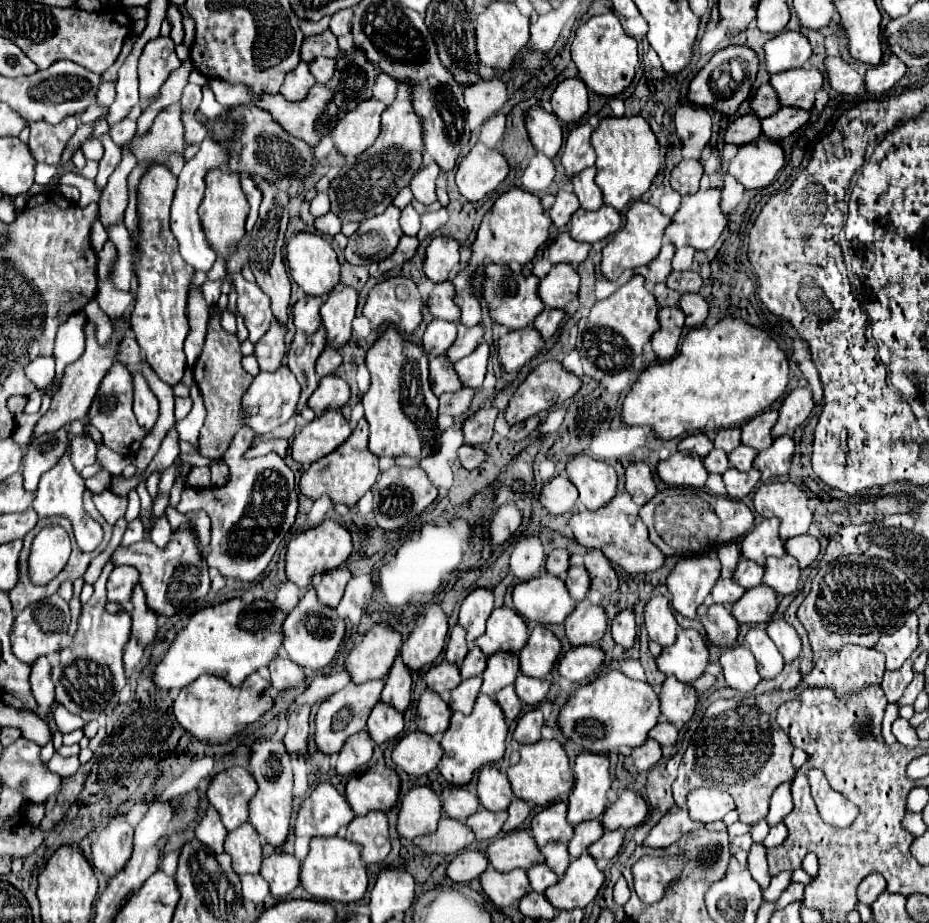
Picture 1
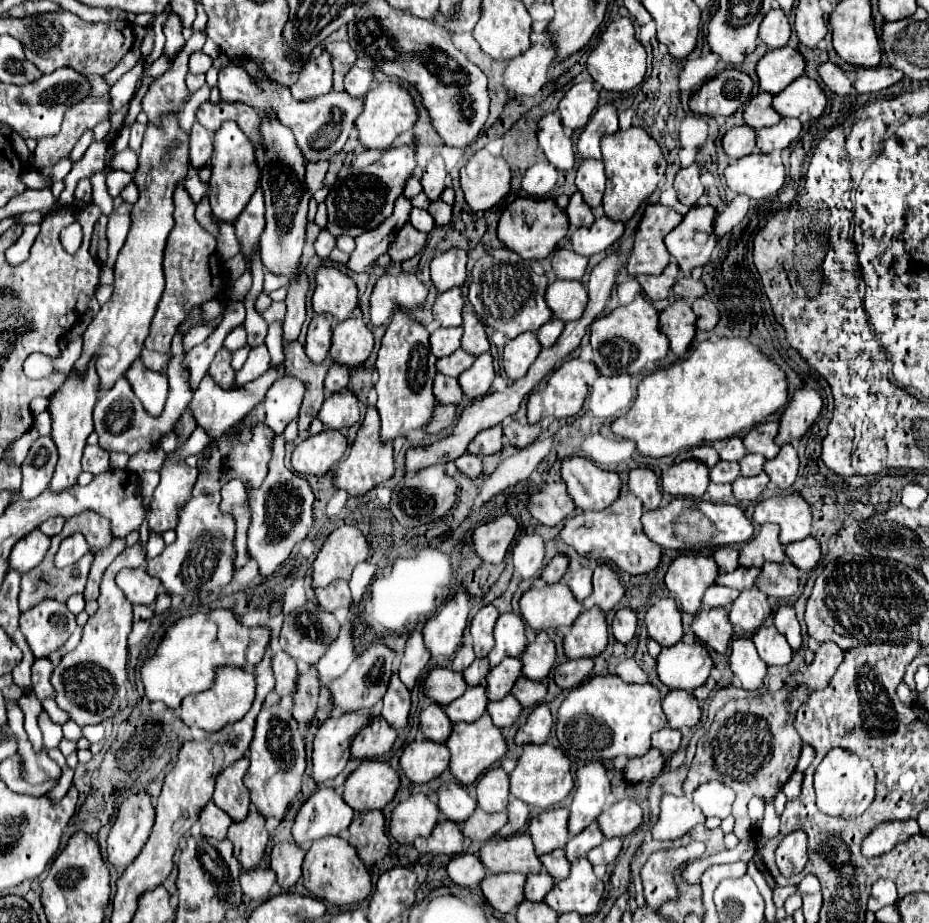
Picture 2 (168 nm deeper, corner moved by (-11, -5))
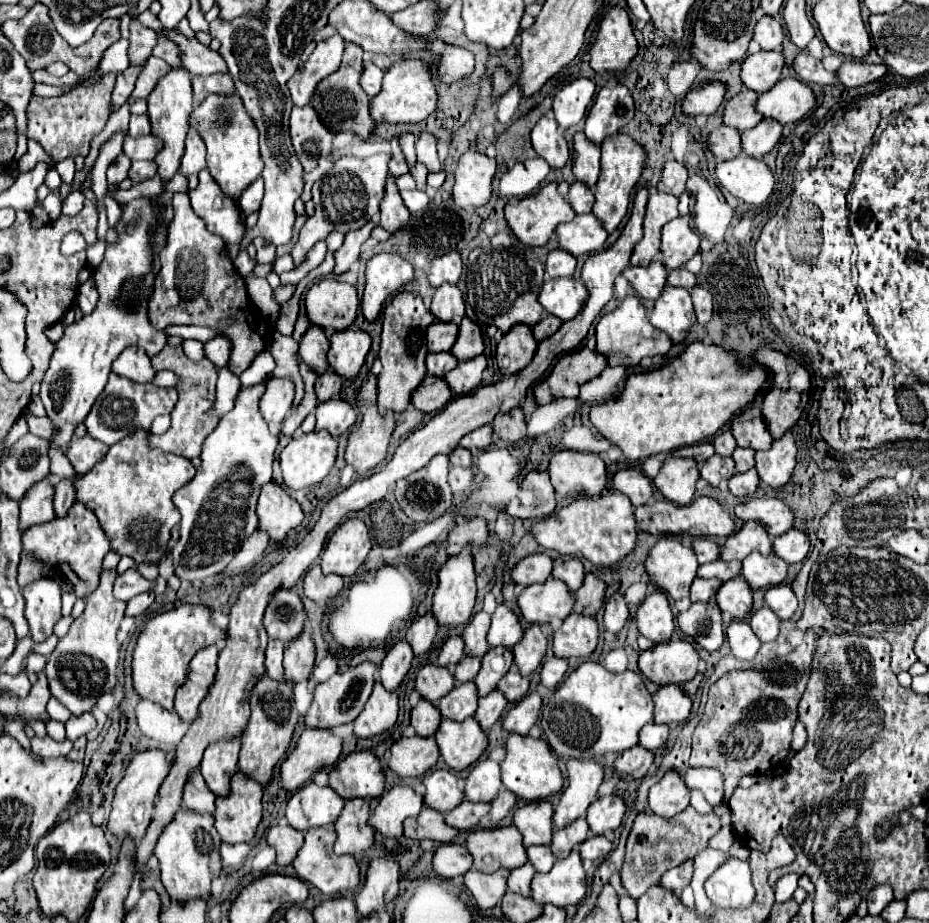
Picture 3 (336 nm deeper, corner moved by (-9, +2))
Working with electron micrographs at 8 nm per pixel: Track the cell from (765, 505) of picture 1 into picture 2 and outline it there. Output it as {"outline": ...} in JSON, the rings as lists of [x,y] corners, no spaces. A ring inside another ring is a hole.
{"outline":[[[776,495],[760,501],[754,509],[752,521],[758,525],[774,523],[780,527],[780,543],[788,545],[810,535],[812,509],[798,495]]]}

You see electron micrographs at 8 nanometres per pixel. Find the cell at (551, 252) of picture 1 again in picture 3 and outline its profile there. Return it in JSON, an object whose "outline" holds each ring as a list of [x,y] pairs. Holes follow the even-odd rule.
{"outline":[[[554,248],[548,252],[546,258],[546,274],[550,278],[562,278],[562,276],[572,276],[576,270],[576,258],[564,250],[564,248]]]}

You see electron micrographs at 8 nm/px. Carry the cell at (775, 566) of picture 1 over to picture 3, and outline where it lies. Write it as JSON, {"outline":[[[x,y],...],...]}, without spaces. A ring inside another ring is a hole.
{"outline":[[[752,552],[742,562],[742,576],[752,586],[752,590],[778,586],[786,580],[786,574],[788,564],[776,554],[762,556],[760,552]]]}

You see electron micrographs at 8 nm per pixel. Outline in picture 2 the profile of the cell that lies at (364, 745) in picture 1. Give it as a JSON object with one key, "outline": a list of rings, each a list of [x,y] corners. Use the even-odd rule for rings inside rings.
{"outline":[[[378,711],[370,713],[368,725],[354,737],[352,741],[352,757],[356,759],[376,759],[390,751],[390,747],[396,741],[398,731],[384,721],[384,717]]]}

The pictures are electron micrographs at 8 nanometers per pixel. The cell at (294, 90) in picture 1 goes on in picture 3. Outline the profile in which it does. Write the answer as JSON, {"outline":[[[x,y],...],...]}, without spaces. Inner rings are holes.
{"outline":[[[338,34],[324,42],[318,42],[310,58],[288,80],[288,90],[296,106],[306,106],[312,102],[316,86],[326,76],[338,70],[340,60],[342,60],[342,50],[344,50],[344,40]]]}

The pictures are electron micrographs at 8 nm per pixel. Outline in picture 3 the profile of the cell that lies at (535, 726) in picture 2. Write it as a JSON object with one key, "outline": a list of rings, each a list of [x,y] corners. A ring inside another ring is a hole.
{"outline":[[[530,692],[522,702],[518,702],[508,712],[508,716],[504,718],[504,728],[508,732],[526,736],[530,732],[530,728],[536,724],[540,712],[542,712],[542,698],[538,692]]]}

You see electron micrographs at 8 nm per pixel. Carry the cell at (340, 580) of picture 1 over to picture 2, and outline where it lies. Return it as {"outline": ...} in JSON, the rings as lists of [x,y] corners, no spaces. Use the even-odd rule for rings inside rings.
{"outline":[[[334,581],[328,587],[314,589],[316,593],[316,601],[322,609],[326,611],[334,611],[336,607],[350,607],[352,605],[352,597],[350,597],[350,589],[346,581]]]}

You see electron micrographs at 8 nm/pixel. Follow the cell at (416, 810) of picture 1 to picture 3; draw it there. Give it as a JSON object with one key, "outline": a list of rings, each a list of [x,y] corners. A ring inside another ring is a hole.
{"outline":[[[392,786],[380,796],[380,804],[370,816],[370,824],[388,838],[402,836],[402,822],[416,818],[424,808],[424,798],[410,786]]]}

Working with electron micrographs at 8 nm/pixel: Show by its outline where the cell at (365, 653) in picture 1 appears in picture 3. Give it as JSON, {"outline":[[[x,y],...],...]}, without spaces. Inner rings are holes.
{"outline":[[[364,660],[362,664],[348,668],[346,672],[338,672],[330,680],[318,684],[314,688],[314,702],[306,712],[306,724],[312,728],[334,728],[334,726],[352,722],[362,712],[364,704],[372,694],[376,672],[378,672],[378,664]]]}

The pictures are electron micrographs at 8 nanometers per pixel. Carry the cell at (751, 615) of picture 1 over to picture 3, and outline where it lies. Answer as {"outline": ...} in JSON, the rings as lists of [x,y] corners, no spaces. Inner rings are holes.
{"outline":[[[738,576],[724,582],[720,594],[716,594],[716,602],[722,612],[730,612],[732,618],[744,620],[752,612],[752,588],[742,576]]]}

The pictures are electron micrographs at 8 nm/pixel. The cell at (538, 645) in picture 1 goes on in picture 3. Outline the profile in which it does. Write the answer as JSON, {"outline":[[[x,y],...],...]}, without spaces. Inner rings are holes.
{"outline":[[[538,624],[530,626],[524,632],[522,642],[518,642],[514,648],[514,662],[522,676],[530,676],[540,666],[540,662],[546,654],[546,648],[548,648],[546,634],[540,630]]]}

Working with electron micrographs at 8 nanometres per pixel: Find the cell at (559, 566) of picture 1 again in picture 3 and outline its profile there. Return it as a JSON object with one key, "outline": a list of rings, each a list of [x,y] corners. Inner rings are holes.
{"outline":[[[532,554],[512,568],[512,580],[516,584],[528,586],[544,582],[550,576],[550,572],[552,572],[552,558],[548,554]]]}

